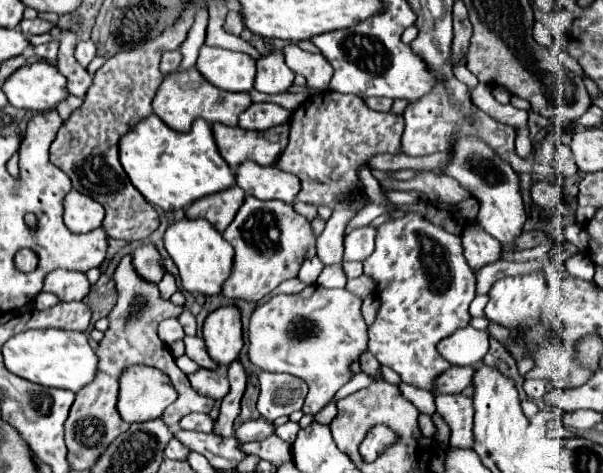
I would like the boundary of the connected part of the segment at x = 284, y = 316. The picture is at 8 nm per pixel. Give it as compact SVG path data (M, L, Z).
M308 286L300 294L278 294L252 312L248 332L248 358L260 370L286 372L302 378L308 384L308 396L302 410L304 414L318 414L332 400L338 388L352 378L350 362L358 360L358 356L368 346L368 334L364 318L360 314L360 306L362 300L348 290L328 290L322 286Z

